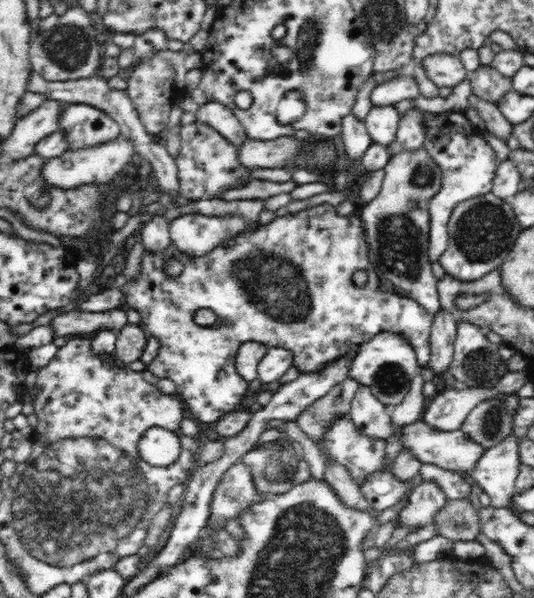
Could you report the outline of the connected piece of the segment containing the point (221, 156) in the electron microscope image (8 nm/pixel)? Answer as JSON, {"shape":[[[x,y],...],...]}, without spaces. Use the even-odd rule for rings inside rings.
{"shape":[[[197,120],[181,126],[181,149],[175,162],[178,168],[179,192],[188,201],[217,199],[220,194],[239,187],[255,169],[244,167],[240,162],[239,151],[235,145],[223,138],[217,130]]]}

